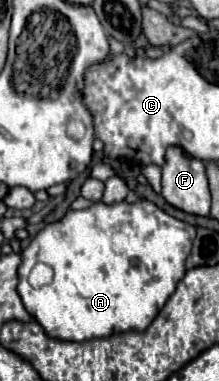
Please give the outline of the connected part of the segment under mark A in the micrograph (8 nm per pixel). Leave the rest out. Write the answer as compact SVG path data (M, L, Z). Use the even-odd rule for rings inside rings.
M144 198L134 204L128 204L126 200L104 204L100 200L84 210L68 210L64 218L40 230L32 238L30 246L22 250L18 294L26 310L42 324L48 336L58 340L84 342L90 338L104 338L114 332L146 330L174 292L178 280L182 280L186 274L184 264L190 254L194 236L196 228L192 224L166 214L154 202ZM36 262L44 262L54 268L52 284L42 288L32 288L28 284L28 274Z

